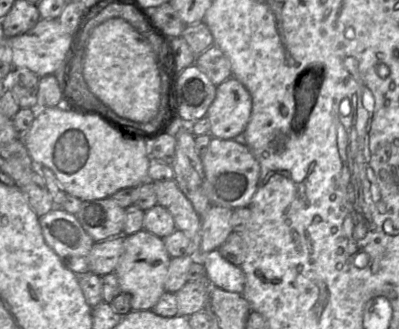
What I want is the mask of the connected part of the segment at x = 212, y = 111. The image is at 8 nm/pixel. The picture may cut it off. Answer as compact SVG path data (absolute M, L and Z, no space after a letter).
M231 76L216 88L216 96L207 110L210 135L234 139L244 133L252 113L252 98L246 87Z

